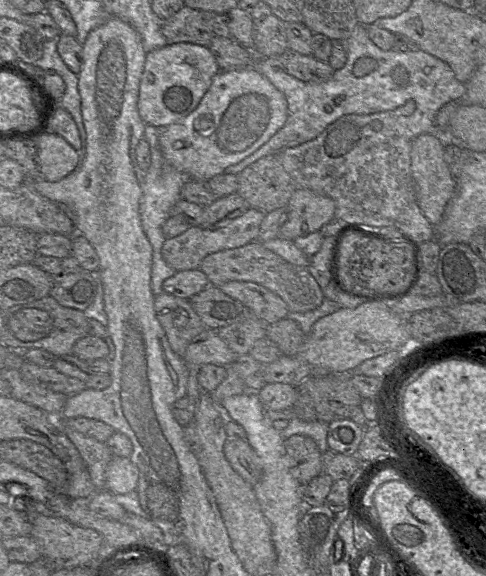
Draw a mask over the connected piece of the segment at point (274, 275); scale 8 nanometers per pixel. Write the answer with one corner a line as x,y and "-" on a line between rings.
254,241
240,248
219,251
206,256
199,268
207,276
210,285
221,286
230,281
248,281
264,286
278,295
291,312
307,312
321,305
325,296
307,267
293,265

